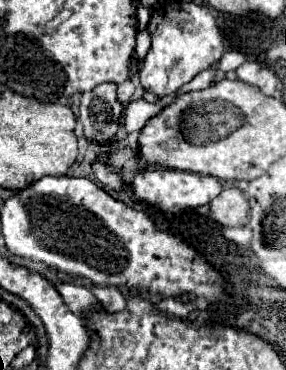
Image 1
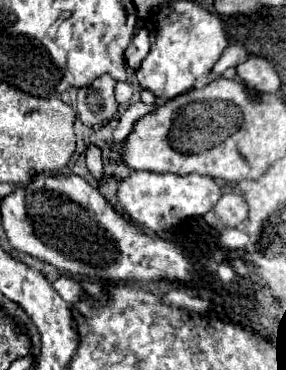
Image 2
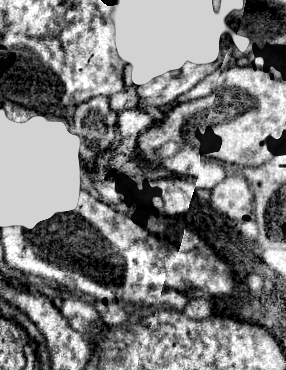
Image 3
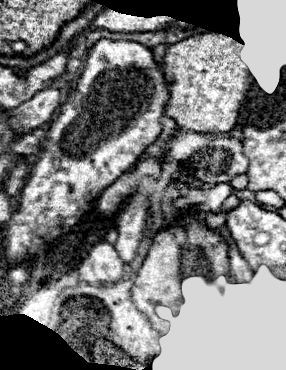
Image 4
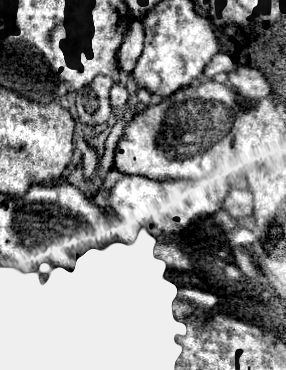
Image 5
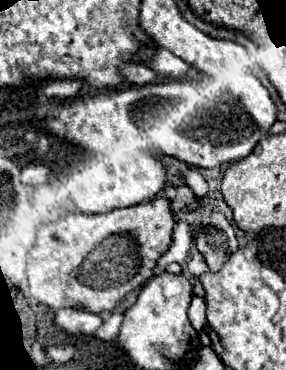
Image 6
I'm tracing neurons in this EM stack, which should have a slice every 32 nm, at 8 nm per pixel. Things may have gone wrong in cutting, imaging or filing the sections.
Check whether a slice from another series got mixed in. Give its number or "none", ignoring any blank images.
none

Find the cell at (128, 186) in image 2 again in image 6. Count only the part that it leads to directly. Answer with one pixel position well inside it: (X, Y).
(126, 176)

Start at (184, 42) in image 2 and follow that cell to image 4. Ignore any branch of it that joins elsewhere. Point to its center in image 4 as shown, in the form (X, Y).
(276, 250)

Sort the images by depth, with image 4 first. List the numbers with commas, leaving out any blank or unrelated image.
4, 3, 1, 6, 2, 5

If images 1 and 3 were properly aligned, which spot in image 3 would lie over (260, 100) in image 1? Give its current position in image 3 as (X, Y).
(268, 85)

